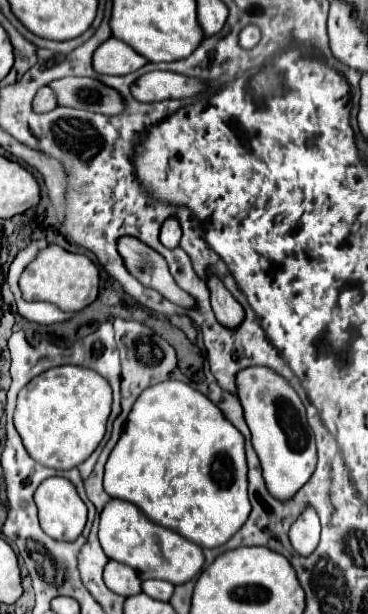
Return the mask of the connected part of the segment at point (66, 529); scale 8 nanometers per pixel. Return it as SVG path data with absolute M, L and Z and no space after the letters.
M49 477L35 491L41 529L57 541L75 541L87 521L87 507L73 483L65 477Z

